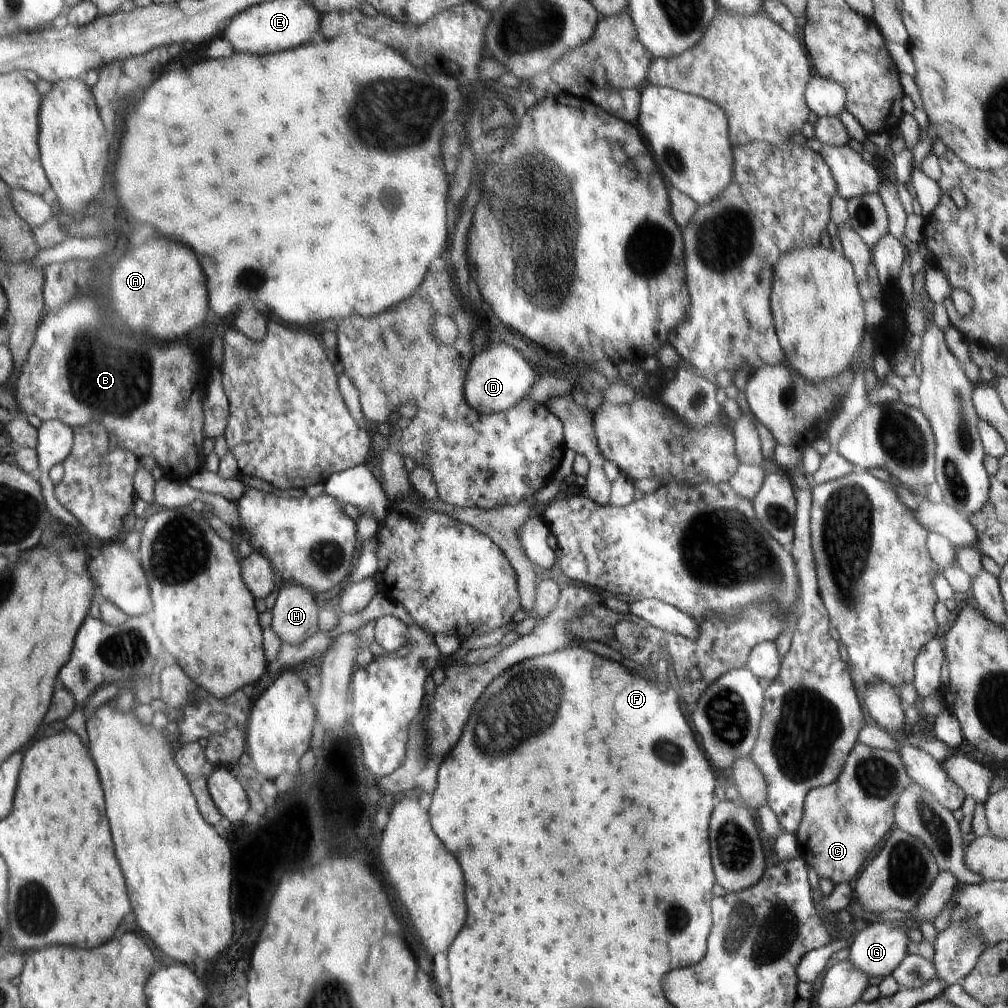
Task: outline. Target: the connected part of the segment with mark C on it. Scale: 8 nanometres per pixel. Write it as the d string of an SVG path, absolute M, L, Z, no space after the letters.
M856 743L848 753L846 764L836 779L836 782L827 787L818 787L811 790L806 796L803 808L801 826L795 832L796 850L800 856L800 834L802 834L802 856L800 858L816 870L818 876L830 878L832 882L852 882L854 876L862 870L866 864L870 852L876 848L876 844L892 831L895 818L893 815L895 804L899 796L912 782L905 766L896 751L885 748L874 748L865 744Z

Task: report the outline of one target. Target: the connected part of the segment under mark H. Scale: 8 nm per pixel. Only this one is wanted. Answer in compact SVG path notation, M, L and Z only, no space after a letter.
M283 583L272 614L271 629L282 643L299 645L318 632L318 606L300 585Z

